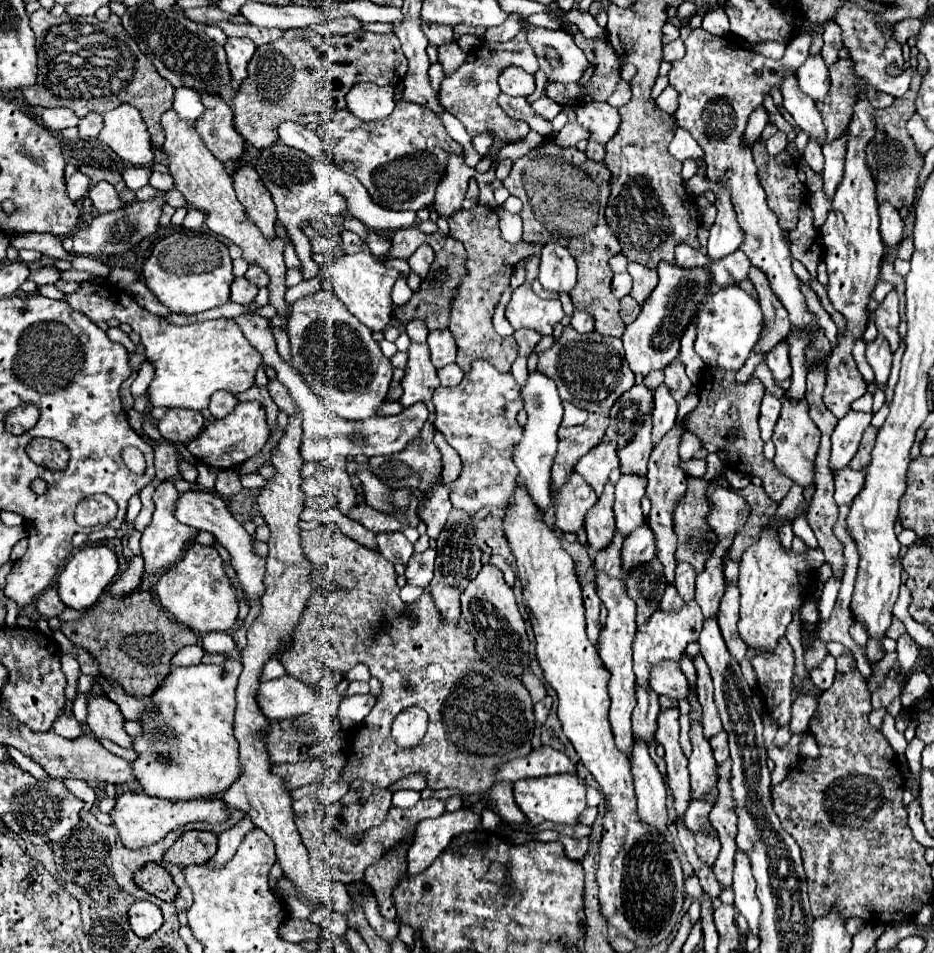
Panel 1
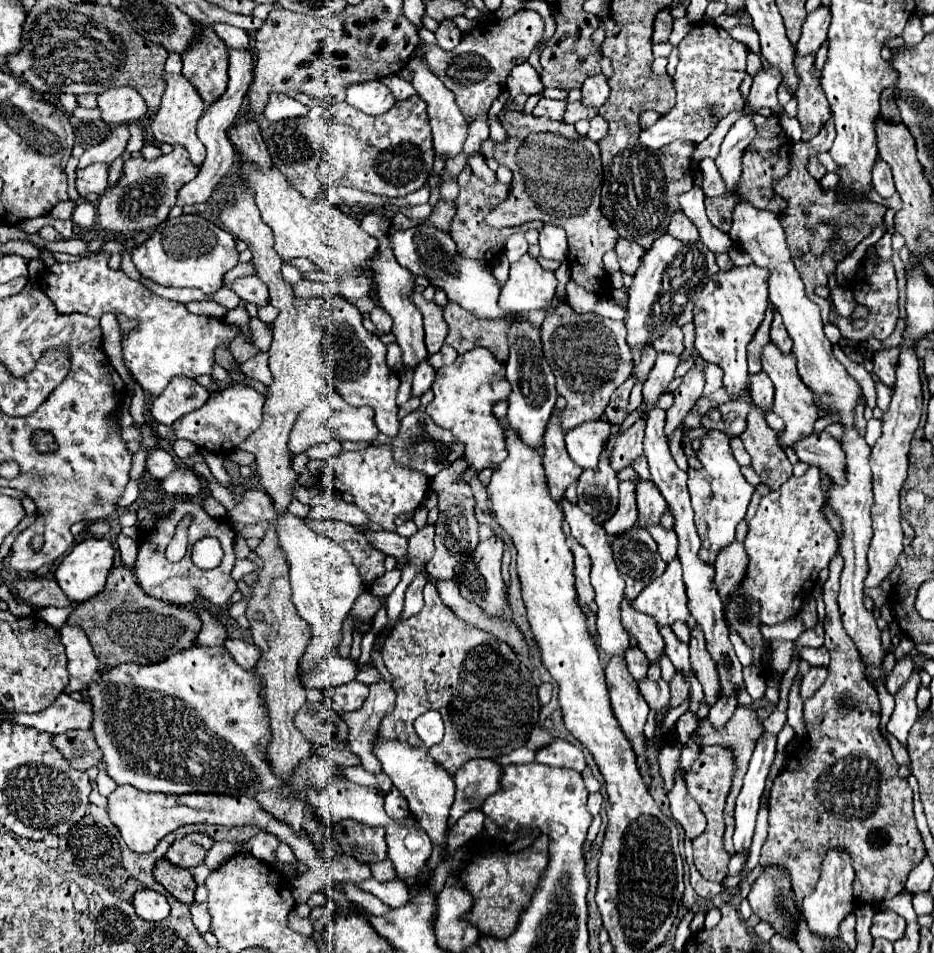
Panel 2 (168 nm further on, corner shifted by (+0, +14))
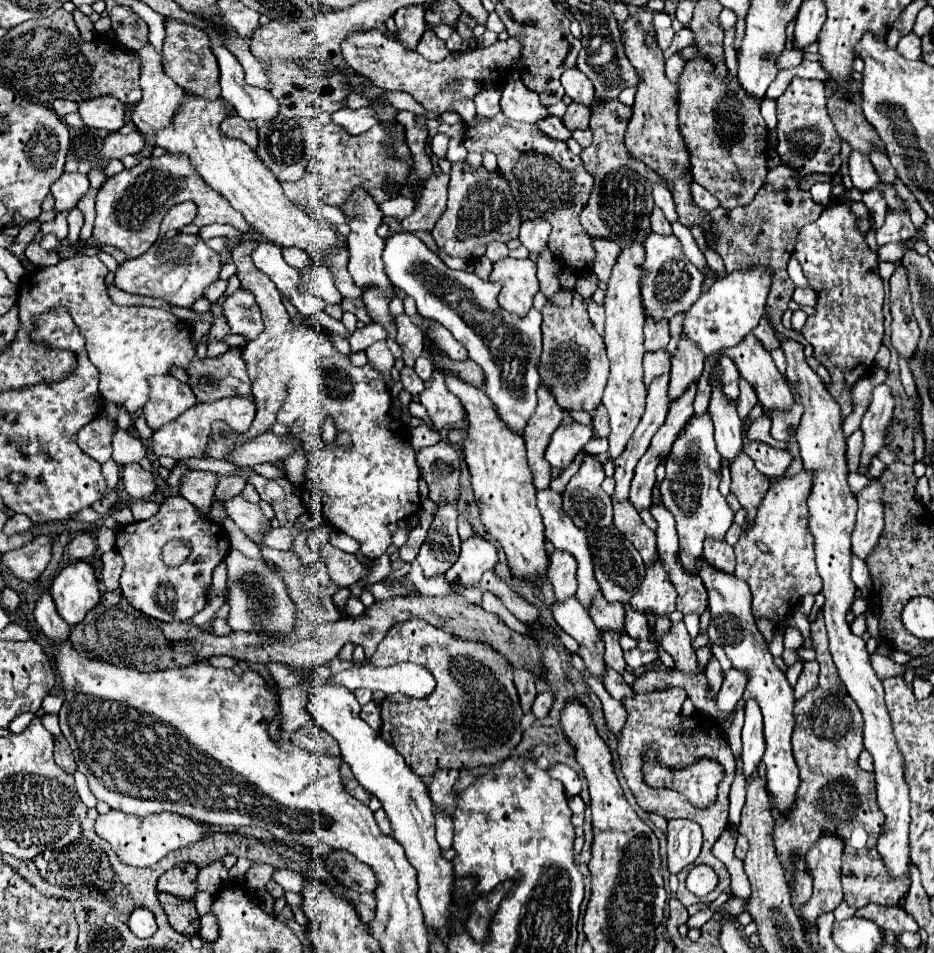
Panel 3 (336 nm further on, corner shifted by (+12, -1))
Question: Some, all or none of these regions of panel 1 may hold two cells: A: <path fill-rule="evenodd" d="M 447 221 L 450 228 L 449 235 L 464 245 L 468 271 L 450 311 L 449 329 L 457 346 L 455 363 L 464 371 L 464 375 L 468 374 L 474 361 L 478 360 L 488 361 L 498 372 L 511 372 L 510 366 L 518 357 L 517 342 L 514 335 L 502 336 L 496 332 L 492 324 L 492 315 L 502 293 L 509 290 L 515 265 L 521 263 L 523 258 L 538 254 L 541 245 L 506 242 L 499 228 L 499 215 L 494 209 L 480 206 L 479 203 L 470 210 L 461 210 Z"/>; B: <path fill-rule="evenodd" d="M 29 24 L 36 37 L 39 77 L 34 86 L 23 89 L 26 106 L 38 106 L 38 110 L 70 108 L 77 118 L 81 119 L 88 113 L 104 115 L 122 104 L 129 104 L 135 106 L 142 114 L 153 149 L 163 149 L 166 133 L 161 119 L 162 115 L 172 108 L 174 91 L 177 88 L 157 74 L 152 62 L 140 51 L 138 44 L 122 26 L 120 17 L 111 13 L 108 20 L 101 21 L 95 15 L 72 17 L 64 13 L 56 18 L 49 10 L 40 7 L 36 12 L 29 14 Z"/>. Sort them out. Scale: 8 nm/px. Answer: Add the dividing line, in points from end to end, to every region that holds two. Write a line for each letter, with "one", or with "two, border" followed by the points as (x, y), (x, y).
A: one
B: one

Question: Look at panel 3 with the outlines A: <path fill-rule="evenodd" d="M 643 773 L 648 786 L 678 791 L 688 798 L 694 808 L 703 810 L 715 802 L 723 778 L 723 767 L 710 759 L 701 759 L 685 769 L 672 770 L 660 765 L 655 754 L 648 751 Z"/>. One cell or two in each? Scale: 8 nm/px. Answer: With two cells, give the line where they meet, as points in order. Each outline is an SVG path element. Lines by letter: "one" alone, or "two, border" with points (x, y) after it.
A: one

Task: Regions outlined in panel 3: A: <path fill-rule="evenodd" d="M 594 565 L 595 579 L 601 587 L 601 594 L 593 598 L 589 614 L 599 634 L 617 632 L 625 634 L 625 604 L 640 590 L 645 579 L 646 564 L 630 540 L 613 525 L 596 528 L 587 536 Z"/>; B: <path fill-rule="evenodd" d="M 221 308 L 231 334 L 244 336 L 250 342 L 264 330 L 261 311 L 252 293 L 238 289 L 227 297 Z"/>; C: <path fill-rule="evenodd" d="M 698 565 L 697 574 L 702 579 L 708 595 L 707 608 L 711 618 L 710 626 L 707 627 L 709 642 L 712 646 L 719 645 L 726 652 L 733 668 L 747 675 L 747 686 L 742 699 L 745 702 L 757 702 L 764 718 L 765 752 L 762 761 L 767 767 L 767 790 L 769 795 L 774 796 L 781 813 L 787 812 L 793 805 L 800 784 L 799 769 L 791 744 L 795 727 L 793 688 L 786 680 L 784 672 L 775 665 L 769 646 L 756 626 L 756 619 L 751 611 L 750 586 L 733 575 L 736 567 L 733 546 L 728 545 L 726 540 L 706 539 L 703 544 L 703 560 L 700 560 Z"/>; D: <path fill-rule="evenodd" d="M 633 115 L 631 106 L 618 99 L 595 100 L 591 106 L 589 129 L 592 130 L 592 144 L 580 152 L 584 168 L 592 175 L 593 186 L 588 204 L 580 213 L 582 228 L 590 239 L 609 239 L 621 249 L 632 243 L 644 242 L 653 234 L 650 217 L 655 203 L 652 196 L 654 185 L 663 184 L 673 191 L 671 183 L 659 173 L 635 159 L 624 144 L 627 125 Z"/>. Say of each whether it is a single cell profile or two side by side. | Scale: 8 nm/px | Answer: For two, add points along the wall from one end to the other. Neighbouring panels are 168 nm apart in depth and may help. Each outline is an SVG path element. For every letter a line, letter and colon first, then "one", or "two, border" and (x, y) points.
A: two, border (600, 594), (610, 603), (619, 602), (624, 604)
B: one
C: two, border (703, 560), (720, 571), (732, 574)
D: one

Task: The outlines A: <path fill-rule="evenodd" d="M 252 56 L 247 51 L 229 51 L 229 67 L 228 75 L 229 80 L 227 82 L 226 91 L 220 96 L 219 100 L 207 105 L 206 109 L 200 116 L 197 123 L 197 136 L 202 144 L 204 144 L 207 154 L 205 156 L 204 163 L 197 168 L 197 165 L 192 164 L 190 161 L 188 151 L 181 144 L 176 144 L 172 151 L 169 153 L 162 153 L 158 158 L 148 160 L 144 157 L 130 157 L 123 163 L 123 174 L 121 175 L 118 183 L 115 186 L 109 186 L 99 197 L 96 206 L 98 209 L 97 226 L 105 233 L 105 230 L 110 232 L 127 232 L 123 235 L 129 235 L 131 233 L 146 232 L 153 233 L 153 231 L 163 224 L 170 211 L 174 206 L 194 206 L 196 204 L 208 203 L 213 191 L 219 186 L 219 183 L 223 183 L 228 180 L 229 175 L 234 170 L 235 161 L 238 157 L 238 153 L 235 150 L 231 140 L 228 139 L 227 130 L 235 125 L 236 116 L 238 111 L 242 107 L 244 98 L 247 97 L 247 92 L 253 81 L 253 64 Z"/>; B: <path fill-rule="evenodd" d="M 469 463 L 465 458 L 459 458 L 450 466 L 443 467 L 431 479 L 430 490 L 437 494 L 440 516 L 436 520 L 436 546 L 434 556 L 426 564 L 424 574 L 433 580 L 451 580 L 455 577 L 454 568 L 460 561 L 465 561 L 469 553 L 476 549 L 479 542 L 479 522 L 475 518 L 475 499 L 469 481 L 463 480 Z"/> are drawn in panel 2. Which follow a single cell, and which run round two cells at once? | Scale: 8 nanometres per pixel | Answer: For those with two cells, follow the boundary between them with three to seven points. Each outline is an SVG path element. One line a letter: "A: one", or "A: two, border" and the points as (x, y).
A: two, border (199, 169), (195, 176), (175, 194), (176, 205)
B: one

